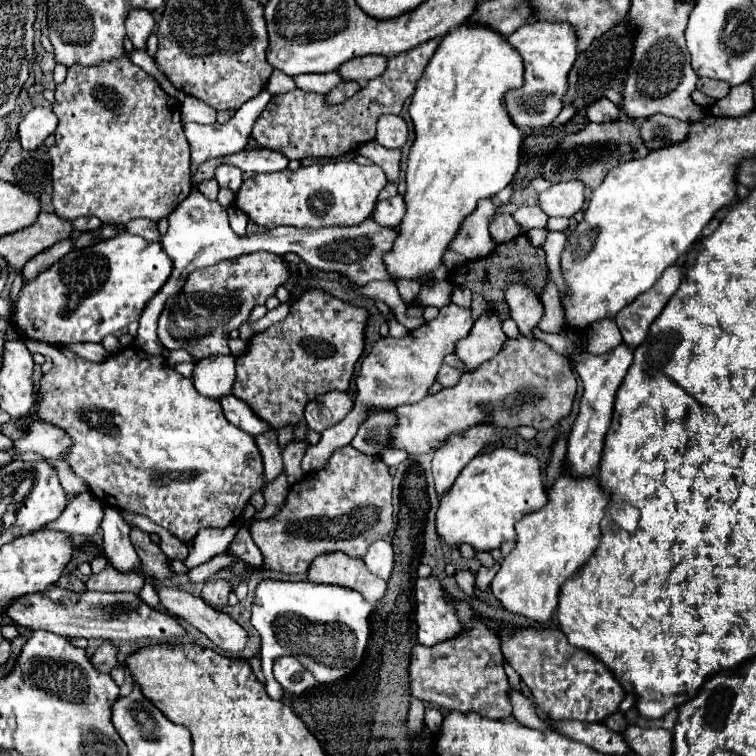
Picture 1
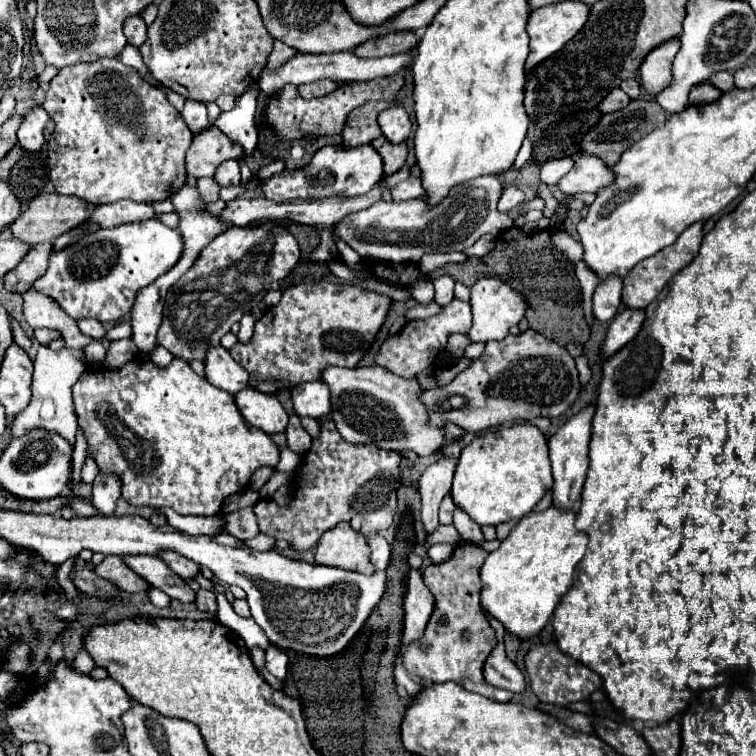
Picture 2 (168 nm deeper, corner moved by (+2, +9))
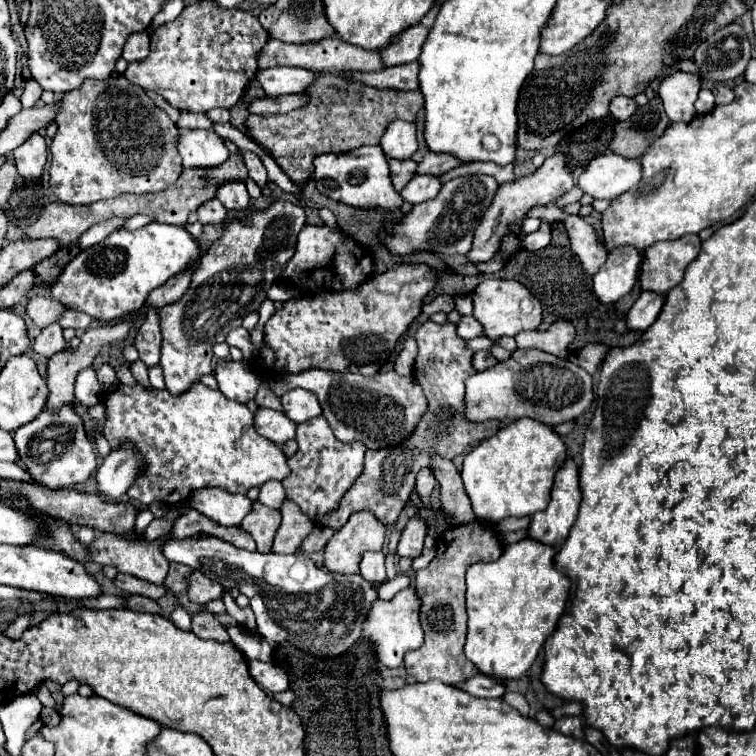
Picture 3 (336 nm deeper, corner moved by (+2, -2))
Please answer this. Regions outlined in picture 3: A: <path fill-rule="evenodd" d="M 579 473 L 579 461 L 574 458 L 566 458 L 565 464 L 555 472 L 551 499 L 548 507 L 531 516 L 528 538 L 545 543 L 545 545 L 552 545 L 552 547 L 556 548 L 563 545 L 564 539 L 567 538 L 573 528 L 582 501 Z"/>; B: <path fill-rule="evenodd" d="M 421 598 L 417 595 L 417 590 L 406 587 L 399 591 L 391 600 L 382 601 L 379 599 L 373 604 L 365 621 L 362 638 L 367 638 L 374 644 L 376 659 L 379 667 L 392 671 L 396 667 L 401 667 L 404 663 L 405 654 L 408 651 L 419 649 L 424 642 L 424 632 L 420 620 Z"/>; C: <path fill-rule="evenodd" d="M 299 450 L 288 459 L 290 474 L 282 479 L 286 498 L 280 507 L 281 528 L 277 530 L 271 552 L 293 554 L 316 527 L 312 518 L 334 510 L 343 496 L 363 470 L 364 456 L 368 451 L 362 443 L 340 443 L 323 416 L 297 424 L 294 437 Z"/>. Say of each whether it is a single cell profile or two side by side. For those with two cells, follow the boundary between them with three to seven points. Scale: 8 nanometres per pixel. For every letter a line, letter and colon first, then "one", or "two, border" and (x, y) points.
A: one
B: one
C: two, border (285, 498), (290, 498), (311, 518)

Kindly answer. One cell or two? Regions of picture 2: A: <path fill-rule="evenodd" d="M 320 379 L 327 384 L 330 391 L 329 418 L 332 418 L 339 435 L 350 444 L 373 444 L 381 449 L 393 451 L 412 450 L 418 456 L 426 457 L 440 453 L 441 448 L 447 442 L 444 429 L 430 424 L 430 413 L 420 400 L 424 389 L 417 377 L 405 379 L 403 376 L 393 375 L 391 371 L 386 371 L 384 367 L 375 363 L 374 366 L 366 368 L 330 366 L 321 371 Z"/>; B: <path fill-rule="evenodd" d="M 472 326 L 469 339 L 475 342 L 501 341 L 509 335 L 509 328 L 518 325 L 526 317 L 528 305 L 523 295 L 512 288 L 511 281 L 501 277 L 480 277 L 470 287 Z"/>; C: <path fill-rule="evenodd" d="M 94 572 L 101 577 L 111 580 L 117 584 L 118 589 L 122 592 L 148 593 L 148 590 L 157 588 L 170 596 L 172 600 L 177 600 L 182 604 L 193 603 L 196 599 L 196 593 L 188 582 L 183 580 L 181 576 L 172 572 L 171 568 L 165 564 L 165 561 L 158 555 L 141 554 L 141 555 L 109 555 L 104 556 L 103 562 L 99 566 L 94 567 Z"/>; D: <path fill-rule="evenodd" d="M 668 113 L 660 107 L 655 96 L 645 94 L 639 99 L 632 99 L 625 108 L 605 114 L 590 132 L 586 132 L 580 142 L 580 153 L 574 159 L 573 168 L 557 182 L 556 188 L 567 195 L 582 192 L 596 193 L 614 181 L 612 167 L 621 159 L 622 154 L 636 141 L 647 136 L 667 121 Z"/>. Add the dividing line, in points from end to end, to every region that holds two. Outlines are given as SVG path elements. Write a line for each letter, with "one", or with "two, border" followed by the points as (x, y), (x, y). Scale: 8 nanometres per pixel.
A: one
B: one
C: two, border (120, 557), (135, 571), (151, 586)
D: two, border (580, 152), (598, 155), (611, 167)

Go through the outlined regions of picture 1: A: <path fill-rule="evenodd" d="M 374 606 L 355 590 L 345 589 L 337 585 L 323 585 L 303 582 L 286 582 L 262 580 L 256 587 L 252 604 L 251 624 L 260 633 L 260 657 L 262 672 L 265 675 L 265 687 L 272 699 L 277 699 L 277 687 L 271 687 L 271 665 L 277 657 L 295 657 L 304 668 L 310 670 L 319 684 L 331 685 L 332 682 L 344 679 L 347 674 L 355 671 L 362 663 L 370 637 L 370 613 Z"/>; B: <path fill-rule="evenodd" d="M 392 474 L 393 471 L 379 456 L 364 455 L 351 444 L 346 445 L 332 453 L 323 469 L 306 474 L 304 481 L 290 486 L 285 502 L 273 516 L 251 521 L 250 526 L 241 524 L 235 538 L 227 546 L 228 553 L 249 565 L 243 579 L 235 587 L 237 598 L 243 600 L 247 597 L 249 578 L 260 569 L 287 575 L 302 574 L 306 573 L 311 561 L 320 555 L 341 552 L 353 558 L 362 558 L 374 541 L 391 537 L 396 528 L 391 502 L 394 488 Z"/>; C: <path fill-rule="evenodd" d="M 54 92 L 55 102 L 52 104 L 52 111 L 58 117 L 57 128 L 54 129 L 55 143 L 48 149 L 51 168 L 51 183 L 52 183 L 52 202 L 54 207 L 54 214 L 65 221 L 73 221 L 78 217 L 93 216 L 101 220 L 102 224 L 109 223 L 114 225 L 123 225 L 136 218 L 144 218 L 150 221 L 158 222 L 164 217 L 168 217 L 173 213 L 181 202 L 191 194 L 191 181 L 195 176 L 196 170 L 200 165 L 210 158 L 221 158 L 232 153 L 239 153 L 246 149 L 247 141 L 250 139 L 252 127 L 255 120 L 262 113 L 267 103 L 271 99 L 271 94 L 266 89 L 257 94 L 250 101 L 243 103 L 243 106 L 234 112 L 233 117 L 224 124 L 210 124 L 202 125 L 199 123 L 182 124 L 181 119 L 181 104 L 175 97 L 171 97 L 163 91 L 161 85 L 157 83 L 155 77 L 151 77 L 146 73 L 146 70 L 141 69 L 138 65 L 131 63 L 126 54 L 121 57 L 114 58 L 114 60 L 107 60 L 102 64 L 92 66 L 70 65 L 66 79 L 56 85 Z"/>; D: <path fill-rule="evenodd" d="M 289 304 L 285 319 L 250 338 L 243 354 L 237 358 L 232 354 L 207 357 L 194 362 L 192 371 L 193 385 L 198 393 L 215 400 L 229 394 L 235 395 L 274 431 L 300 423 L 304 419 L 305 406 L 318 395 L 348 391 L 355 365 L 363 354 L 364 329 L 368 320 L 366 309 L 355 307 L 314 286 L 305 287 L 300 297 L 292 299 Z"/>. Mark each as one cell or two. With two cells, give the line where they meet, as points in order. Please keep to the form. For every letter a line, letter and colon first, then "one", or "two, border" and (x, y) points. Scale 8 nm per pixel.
A: one
B: two, border (248, 526), (252, 541), (259, 549), (262, 558), (258, 565), (249, 565)
C: two, border (183, 124), (184, 137), (189, 148), (189, 169), (192, 177)
D: two, border (236, 358), (234, 360), (235, 376), (230, 390), (231, 393)

